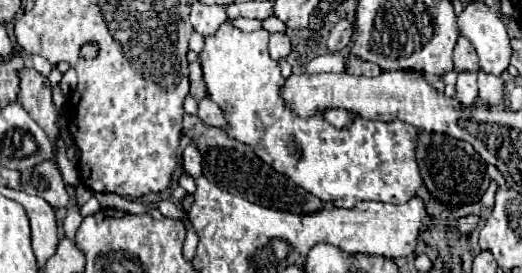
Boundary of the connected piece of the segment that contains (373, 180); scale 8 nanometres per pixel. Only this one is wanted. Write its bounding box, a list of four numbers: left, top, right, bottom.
[199,22,421,208]

